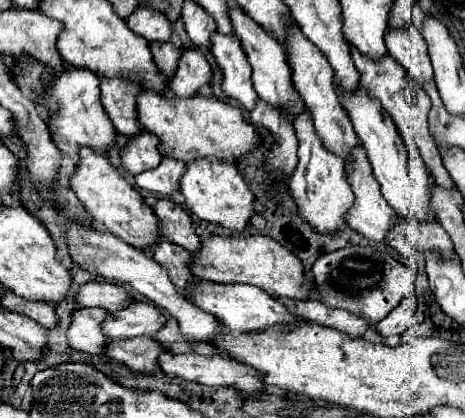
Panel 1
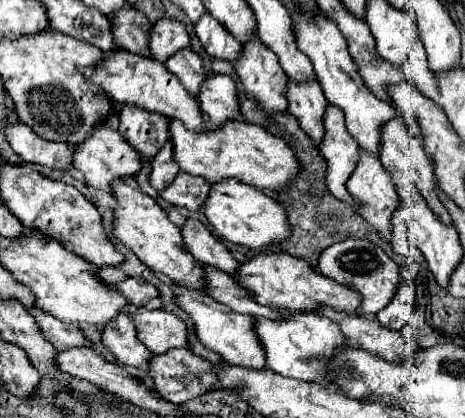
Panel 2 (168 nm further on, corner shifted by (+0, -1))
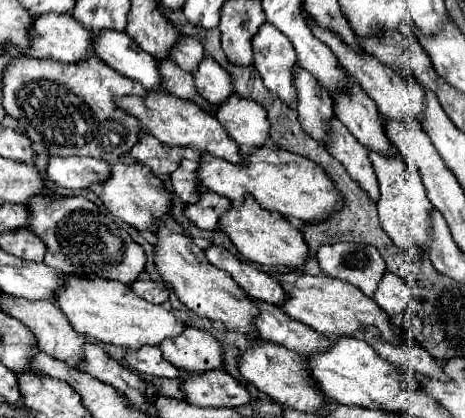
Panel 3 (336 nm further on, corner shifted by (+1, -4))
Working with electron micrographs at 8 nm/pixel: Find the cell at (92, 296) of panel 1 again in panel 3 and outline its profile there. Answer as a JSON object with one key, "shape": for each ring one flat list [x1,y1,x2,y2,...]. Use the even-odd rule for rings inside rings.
{"shape":[[137,280,137,282,131,284,131,290,133,290,137,296,141,296,141,298,153,302,153,304,163,304,163,302,169,298,169,288,167,288,163,282]]}

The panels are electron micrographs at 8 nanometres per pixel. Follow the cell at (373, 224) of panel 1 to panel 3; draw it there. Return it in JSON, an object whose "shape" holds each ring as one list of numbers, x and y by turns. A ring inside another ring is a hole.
{"shape":[[303,68,295,70,295,90,297,90,297,112,299,122,305,132,317,140,327,138,329,118,333,118,333,100,323,92,323,86,315,82,315,76]]}

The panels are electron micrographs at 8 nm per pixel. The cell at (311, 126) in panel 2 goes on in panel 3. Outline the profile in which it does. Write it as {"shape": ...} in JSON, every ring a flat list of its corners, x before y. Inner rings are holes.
{"shape":[[265,22,253,42,255,50,255,70,261,74,267,90,277,94,287,106,295,106,295,88,293,88,293,66,297,64,297,54,275,26]]}

